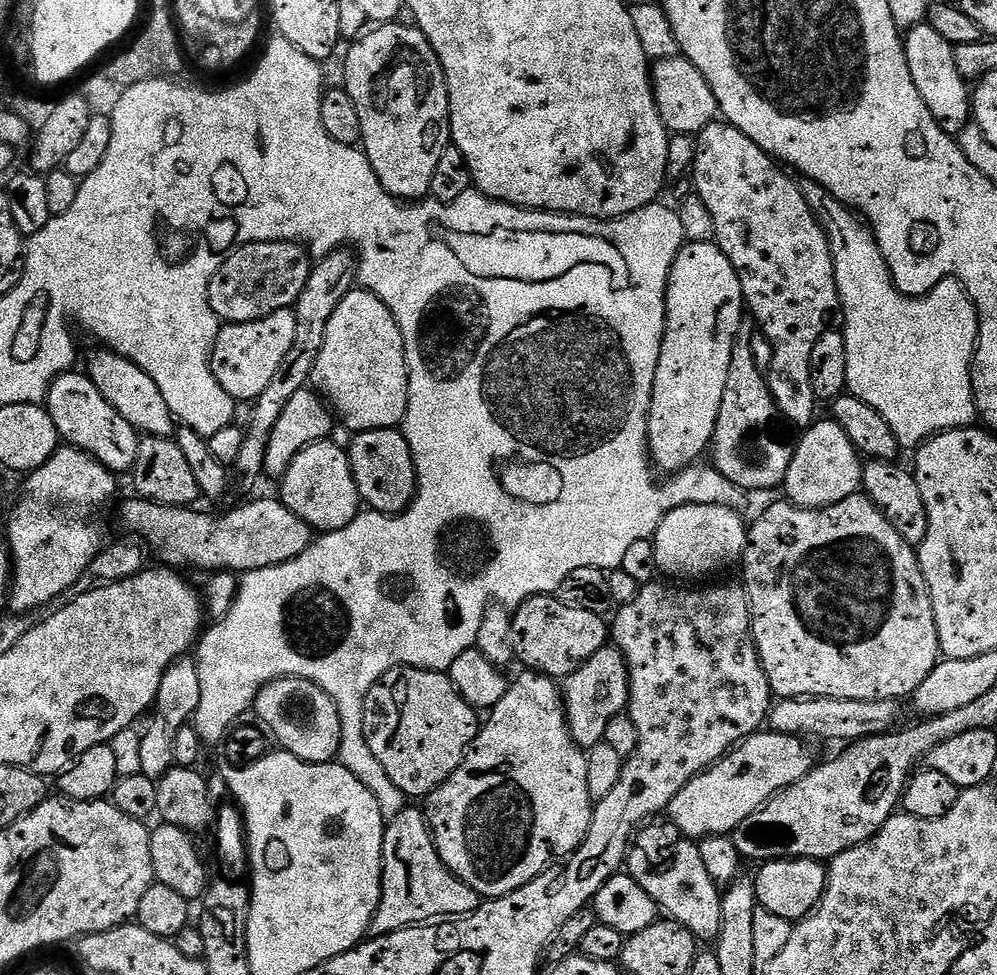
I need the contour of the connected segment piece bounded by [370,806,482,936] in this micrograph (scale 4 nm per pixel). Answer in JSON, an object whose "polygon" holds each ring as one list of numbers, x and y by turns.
{"polygon":[[409,806,402,810,402,814,398,814,398,818,387,821,384,829,382,898,372,919,372,936,385,936,441,918,468,916,481,903,482,897,442,862,428,828,428,817,421,809,419,812,415,806]]}

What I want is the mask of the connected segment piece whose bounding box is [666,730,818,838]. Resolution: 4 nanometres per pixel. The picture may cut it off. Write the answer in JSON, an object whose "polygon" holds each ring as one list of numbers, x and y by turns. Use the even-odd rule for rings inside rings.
{"polygon":[[761,730,752,736,747,736,717,764,711,764,705,772,700,772,690,782,686,782,682,790,678,790,674,802,670,802,666,810,667,815,672,815,669,816,671,823,675,824,683,836,689,838,729,835,739,824,746,822,746,818,750,818,754,810,758,810,767,800,774,798,774,794,806,778,806,774,810,774,810,770,816,767,818,757,804,744,807,743,799,736,787,736,771,730]]}

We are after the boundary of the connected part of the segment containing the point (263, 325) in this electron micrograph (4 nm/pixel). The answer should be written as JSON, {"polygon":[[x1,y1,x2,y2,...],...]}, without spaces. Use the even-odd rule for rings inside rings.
{"polygon":[[283,308,274,314,270,314,261,320,254,322,242,322,241,324,224,324,221,327,216,345,212,351,212,372,218,378,222,390,226,390,237,402,254,402,274,382,274,373,278,366,282,366,282,358,290,354,290,346,294,346,294,326,296,325,296,313,292,308]]}

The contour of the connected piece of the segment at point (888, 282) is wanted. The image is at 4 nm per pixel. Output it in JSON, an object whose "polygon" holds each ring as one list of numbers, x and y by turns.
{"polygon":[[807,178,801,179,799,186,802,190,802,198,806,198,814,218,818,218,822,230,828,236,830,250,834,258,834,278,836,279,838,294,840,295,842,316,844,312,842,331,846,338,847,391,851,395,857,396,862,402,866,402,866,406,878,410,878,414,882,414,882,418,886,418,886,426,890,426,890,430,894,430,894,438,898,438,900,447,904,450,919,448,925,440,929,440,932,436,939,434,939,432,949,432,951,428,973,427,977,423,978,413,976,411,976,399,972,393,972,355,976,353,976,340,980,336,980,319,976,313,976,306,972,303,968,292,960,285,959,280,955,278,940,278,937,279,934,287,929,288,922,296,903,296,894,286,892,275,886,266,886,258,882,258,882,250,878,250,876,236,872,233,871,227,852,209,847,208,842,202,838,202,838,198,834,198,834,194,830,194,830,190,826,190,826,186,822,186,818,182]]}

